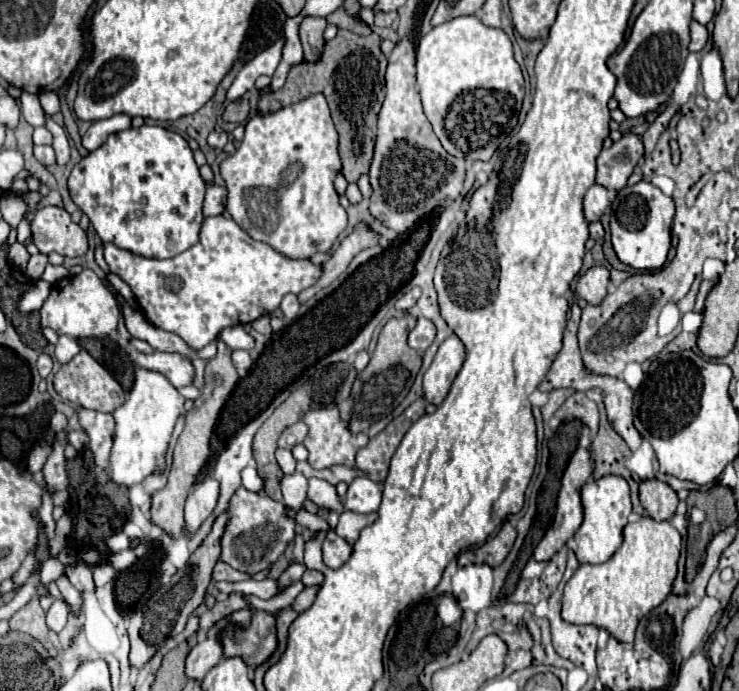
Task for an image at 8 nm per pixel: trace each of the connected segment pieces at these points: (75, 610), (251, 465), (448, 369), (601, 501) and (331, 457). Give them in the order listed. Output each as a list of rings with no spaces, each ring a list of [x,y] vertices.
[[[66,576],[58,578],[58,580],[56,580],[56,584],[58,584],[60,592],[62,592],[64,602],[70,606],[70,612],[72,612],[72,614],[80,614],[80,610],[84,608],[82,592],[80,592],[80,590],[76,590],[76,588],[70,584],[70,580],[68,580]]]
[[[253,452],[252,460],[242,470],[242,486],[240,487],[246,488],[250,492],[262,492],[264,490],[264,478],[258,474],[256,461],[253,459]]]
[[[456,334],[448,336],[440,344],[430,368],[424,374],[424,398],[430,404],[438,406],[446,398],[456,374],[464,364],[464,356],[464,344]]]
[[[604,474],[598,480],[588,480],[582,486],[582,512],[584,522],[578,528],[574,540],[576,540],[576,556],[582,564],[602,564],[606,562],[622,544],[622,530],[628,522],[628,516],[632,512],[630,504],[630,486],[628,482],[618,474]]]
[[[336,406],[320,408],[320,410],[308,410],[302,416],[302,420],[308,426],[308,436],[304,440],[304,446],[310,452],[308,462],[312,464],[312,468],[318,468],[320,470],[320,468],[330,468],[330,466],[336,466],[336,464],[354,466],[356,452],[368,442],[368,436],[366,434],[352,434],[348,430],[348,424],[340,418]]]

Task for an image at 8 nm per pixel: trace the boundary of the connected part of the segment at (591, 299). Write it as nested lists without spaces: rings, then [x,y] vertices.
[[[592,266],[586,270],[578,282],[576,282],[576,292],[580,298],[584,298],[588,304],[600,304],[606,296],[606,288],[610,282],[610,272],[604,266]]]

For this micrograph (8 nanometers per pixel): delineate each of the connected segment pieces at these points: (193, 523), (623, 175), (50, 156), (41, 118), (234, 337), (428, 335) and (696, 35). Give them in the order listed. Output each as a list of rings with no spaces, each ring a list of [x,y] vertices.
[[[204,478],[200,484],[192,488],[184,506],[186,536],[192,536],[212,514],[212,510],[216,508],[218,492],[220,484],[214,478]]]
[[[632,132],[624,134],[610,148],[600,152],[596,182],[604,184],[604,188],[608,190],[624,188],[640,158],[644,158],[644,146],[640,136]]]
[[[34,146],[34,156],[36,156],[36,160],[38,160],[40,164],[44,164],[44,166],[50,166],[50,164],[56,162],[54,150],[52,150],[50,146]]]
[[[22,92],[20,102],[22,115],[30,125],[34,128],[45,125],[45,113],[41,107],[38,95]]]
[[[230,326],[222,330],[222,340],[232,348],[232,350],[252,350],[254,348],[254,338],[244,330],[244,326]]]
[[[418,318],[416,328],[408,336],[408,344],[418,354],[422,354],[434,342],[434,336],[436,336],[436,326],[430,320],[426,320],[426,318]]]
[[[692,20],[690,24],[690,52],[700,52],[708,42],[708,30],[706,26],[698,24],[696,20]]]

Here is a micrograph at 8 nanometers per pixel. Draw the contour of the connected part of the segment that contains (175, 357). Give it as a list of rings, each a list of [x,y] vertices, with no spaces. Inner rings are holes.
[[[130,350],[130,360],[134,362],[136,368],[144,370],[154,370],[160,372],[162,376],[168,378],[168,382],[176,388],[192,384],[194,378],[194,368],[186,356],[180,354],[168,354],[168,352],[152,352],[152,354],[142,354],[138,350]]]

